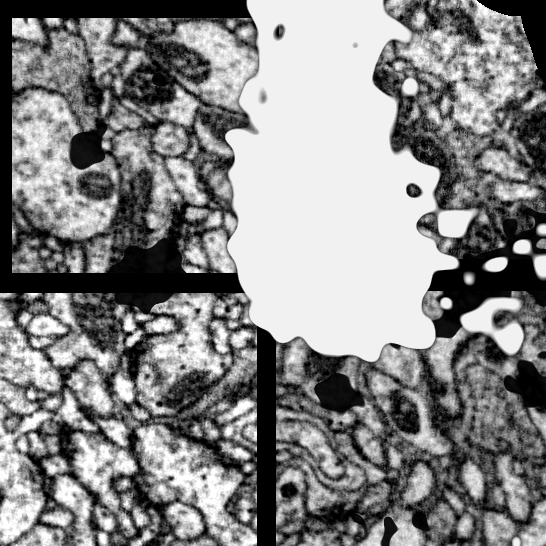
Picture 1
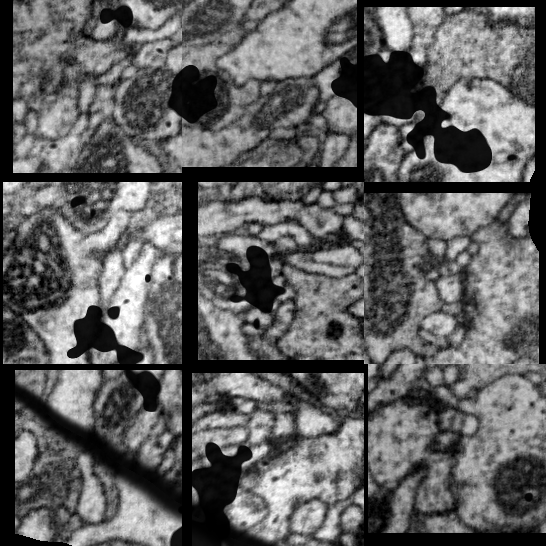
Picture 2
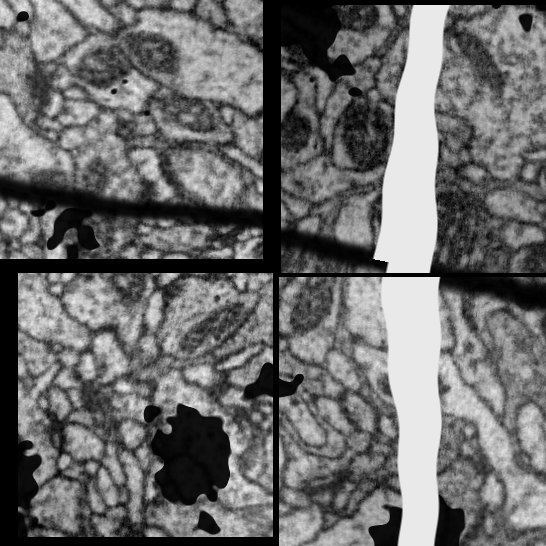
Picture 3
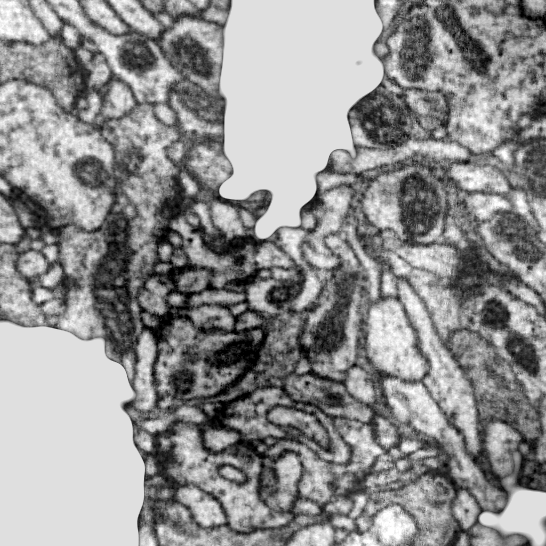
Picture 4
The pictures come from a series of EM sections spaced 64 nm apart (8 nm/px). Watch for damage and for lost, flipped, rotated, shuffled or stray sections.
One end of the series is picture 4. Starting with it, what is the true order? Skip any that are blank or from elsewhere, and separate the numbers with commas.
4, 3, 1, 2

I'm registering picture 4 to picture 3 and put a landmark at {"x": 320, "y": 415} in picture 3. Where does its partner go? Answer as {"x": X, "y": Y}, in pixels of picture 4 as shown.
{"x": 338, "y": 432}

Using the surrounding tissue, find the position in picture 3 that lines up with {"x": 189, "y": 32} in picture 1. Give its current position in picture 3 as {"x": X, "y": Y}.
{"x": 149, "y": 16}

